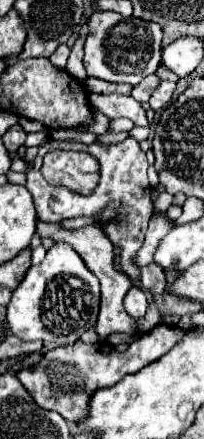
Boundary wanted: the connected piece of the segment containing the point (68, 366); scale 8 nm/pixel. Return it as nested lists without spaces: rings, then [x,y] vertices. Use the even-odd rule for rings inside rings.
[[[158,324],[150,332],[144,332],[134,340],[126,352],[118,352],[110,344],[84,344],[76,342],[64,348],[54,348],[44,354],[42,362],[34,368],[20,370],[16,376],[24,384],[24,388],[32,394],[34,402],[44,410],[54,410],[60,416],[64,416],[68,422],[80,420],[84,412],[88,410],[88,400],[92,392],[98,388],[108,388],[120,382],[126,374],[134,374],[142,370],[144,366],[152,364],[160,356],[164,356],[178,340],[182,340],[182,332],[178,328]]]

